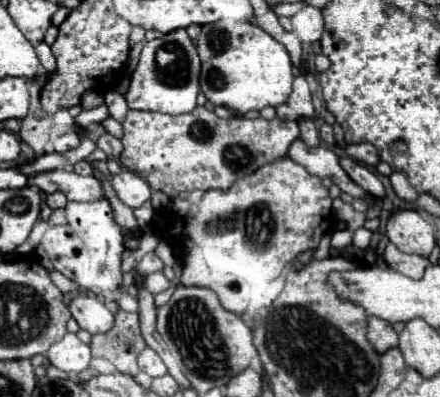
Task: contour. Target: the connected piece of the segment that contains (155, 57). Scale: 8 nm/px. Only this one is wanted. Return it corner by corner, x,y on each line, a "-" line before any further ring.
184,28
160,34
154,40
146,42
140,54
140,62
132,74
130,88
126,92
128,108
132,110
150,110
166,114
184,114
196,108
196,96
200,78
200,58
194,42

